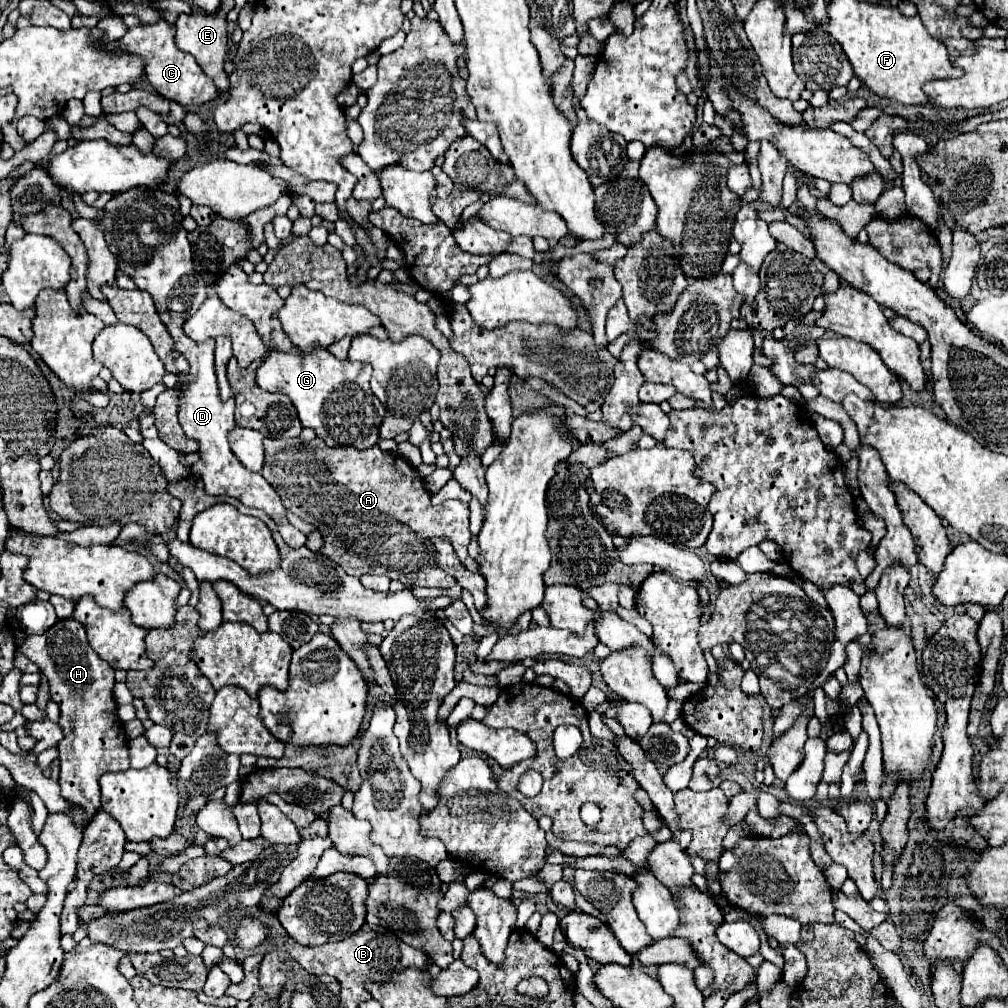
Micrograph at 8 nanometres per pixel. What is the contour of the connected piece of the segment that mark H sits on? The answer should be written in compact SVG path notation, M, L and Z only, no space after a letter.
M58 620L50 630L38 636L28 636L18 648L20 654L28 656L50 684L50 696L60 706L60 728L64 738L58 744L60 750L60 788L62 798L74 802L86 812L88 822L100 808L100 786L98 778L104 772L120 772L130 768L128 758L128 736L122 730L122 722L116 714L116 702L112 698L114 670L106 666L90 650L84 626L68 620Z

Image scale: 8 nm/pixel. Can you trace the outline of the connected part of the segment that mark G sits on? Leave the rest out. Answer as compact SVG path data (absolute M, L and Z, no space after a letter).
M294 346L290 352L270 350L256 372L256 384L262 390L286 394L296 406L302 426L316 430L318 438L322 438L328 446L354 446L358 450L366 450L378 442L378 426L382 424L382 418L386 414L382 402L370 390L370 374L372 374L370 364L338 360L326 348L320 346L314 346L312 352L302 352L300 348Z

